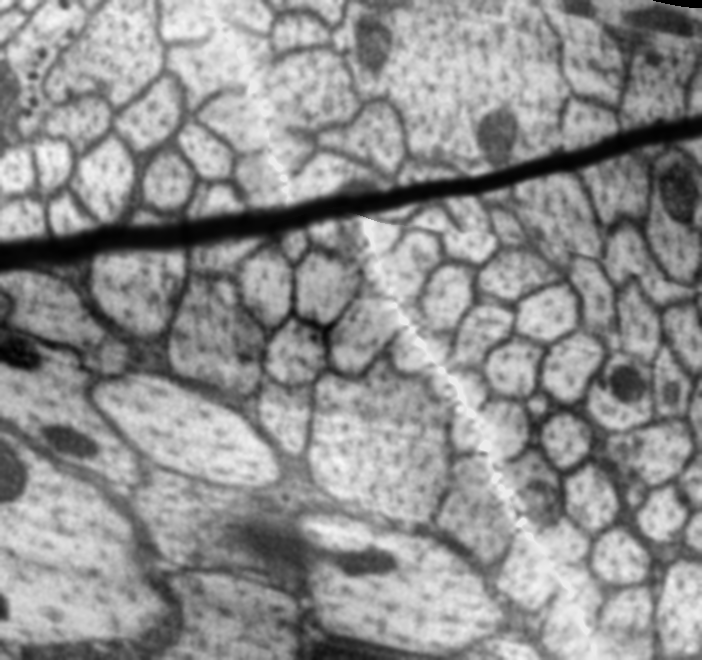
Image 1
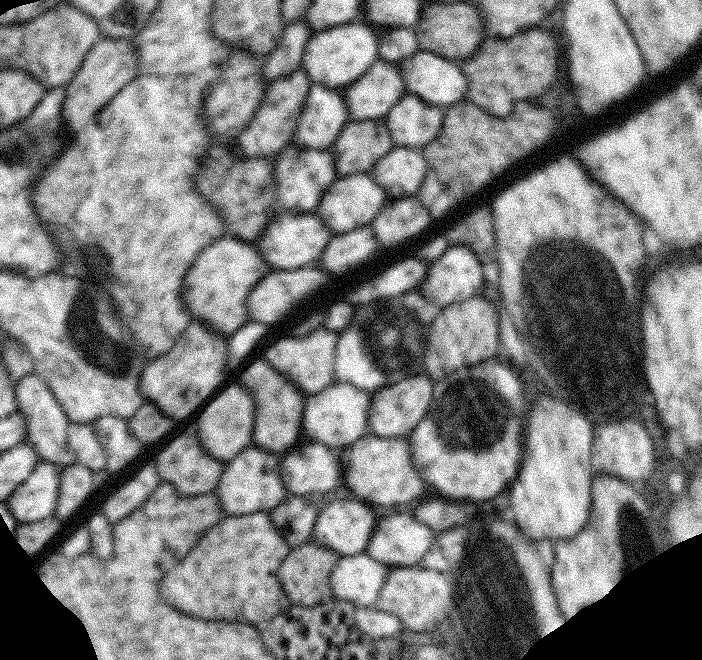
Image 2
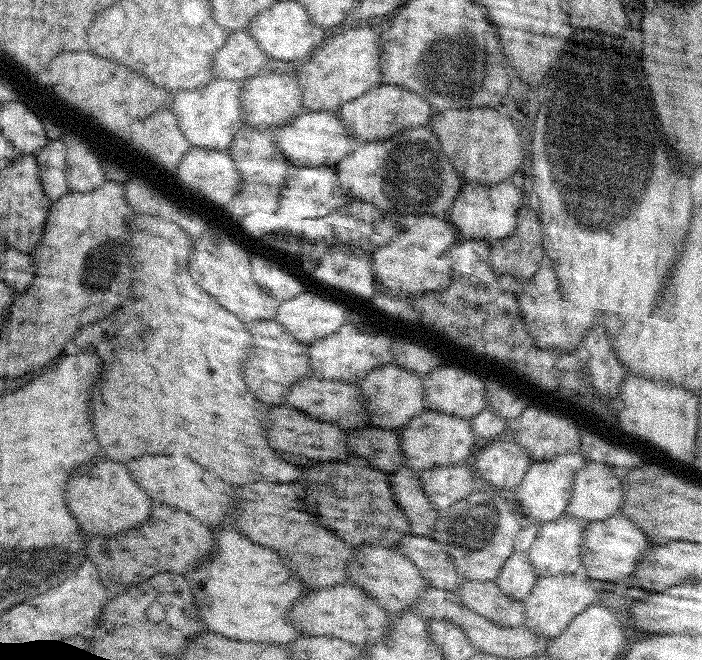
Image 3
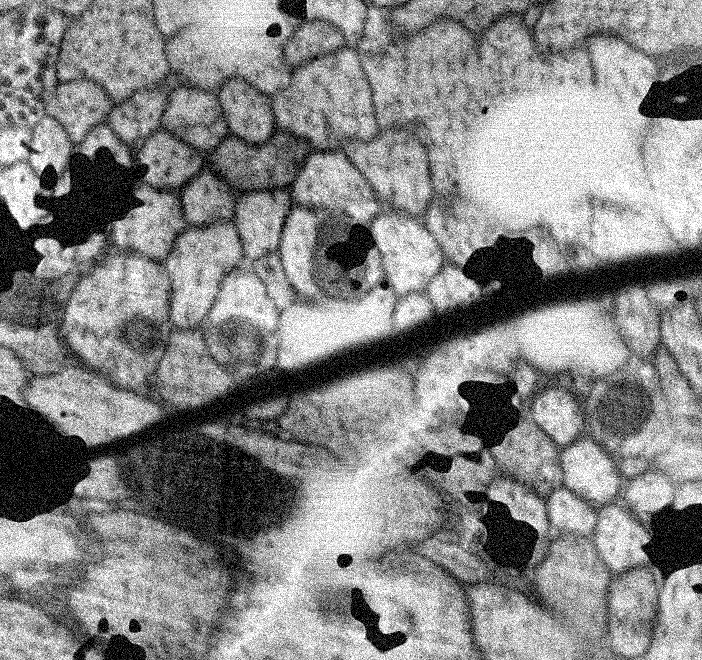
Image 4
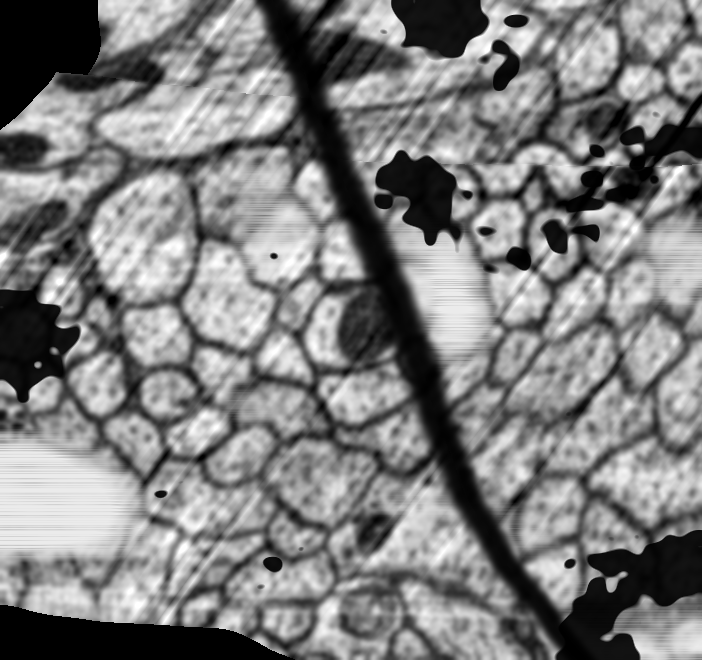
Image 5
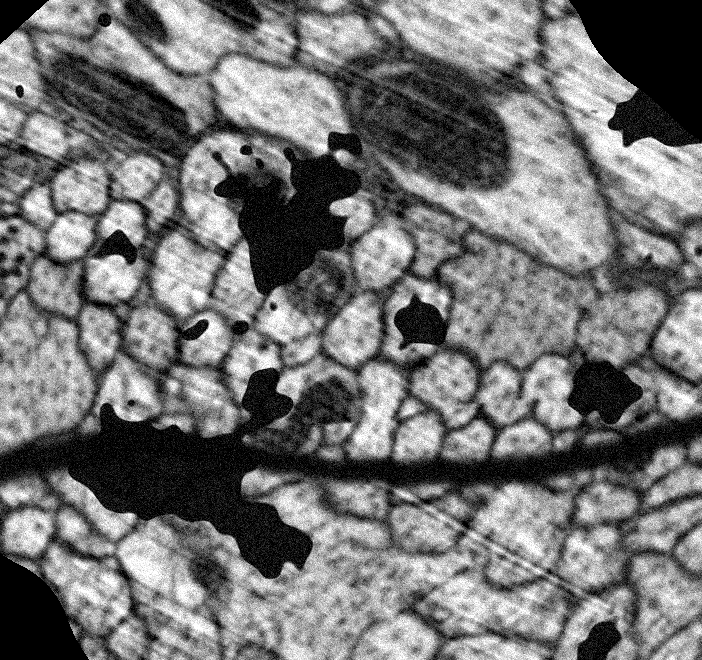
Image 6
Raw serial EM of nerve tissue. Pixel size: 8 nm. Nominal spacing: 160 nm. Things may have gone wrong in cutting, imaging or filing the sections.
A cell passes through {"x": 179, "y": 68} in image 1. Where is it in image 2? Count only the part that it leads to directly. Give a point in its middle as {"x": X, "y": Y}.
{"x": 182, "y": 461}

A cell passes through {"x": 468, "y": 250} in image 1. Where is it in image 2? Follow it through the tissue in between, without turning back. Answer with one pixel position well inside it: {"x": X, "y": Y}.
{"x": 290, "y": 243}

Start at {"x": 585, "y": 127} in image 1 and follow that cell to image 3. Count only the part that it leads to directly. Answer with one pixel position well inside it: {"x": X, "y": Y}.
{"x": 176, "y": 481}

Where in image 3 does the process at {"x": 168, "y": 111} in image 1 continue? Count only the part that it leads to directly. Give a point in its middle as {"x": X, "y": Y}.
{"x": 241, "y": 61}

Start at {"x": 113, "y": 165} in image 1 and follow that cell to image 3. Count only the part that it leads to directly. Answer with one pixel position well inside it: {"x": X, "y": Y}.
{"x": 283, "y": 30}

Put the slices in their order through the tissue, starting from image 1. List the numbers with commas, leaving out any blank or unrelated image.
1, 5, 4, 6, 3, 2

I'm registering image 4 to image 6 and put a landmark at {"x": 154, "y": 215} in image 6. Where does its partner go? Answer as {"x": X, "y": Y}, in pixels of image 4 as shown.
{"x": 89, "y": 251}

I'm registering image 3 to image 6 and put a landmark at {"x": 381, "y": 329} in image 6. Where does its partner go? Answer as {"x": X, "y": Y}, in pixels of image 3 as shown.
{"x": 369, "y": 241}

